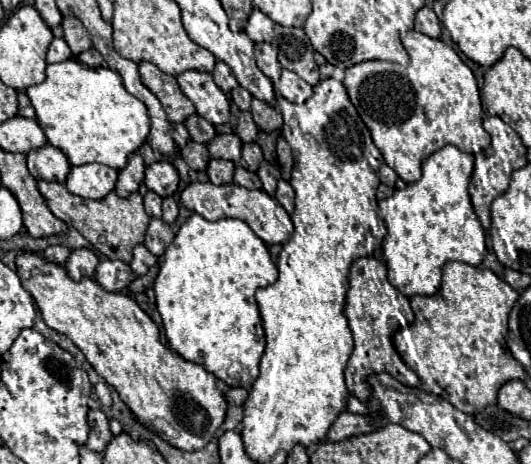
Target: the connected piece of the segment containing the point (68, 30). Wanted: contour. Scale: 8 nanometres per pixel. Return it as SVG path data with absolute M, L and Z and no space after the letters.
M66 16L62 20L62 26L64 26L64 40L70 46L74 56L78 56L80 52L84 52L84 50L88 50L92 46L92 42L88 38L88 32L86 32L84 24L78 18Z

